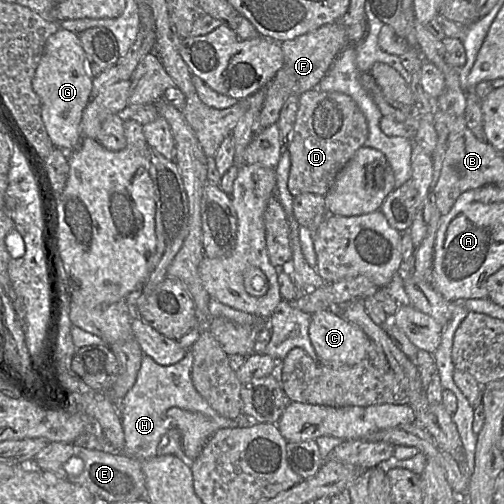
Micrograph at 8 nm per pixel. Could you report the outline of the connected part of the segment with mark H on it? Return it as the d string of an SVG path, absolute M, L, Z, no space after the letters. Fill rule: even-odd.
M187 349L185 357L176 364L162 366L152 358L143 355L136 381L128 393L115 403L124 431L124 446L121 451L112 450L108 442L100 442L95 434L88 430L84 432L73 444L79 444L88 449L124 454L138 460L145 460L162 455L176 455L182 458L181 434L173 428L168 432L169 419L165 418L166 411L172 407L197 412L215 421L220 429L249 428L258 423L256 420L231 420L219 415L207 401L197 392L192 379L191 370L193 354Z

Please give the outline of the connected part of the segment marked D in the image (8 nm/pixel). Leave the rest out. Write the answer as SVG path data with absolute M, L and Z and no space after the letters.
M311 89L298 95L299 106L294 122L290 141L284 146L290 155L291 165L287 187L293 196L304 193L326 195L334 183L339 171L350 160L353 154L362 146L368 135L365 117L347 95L340 92Z

